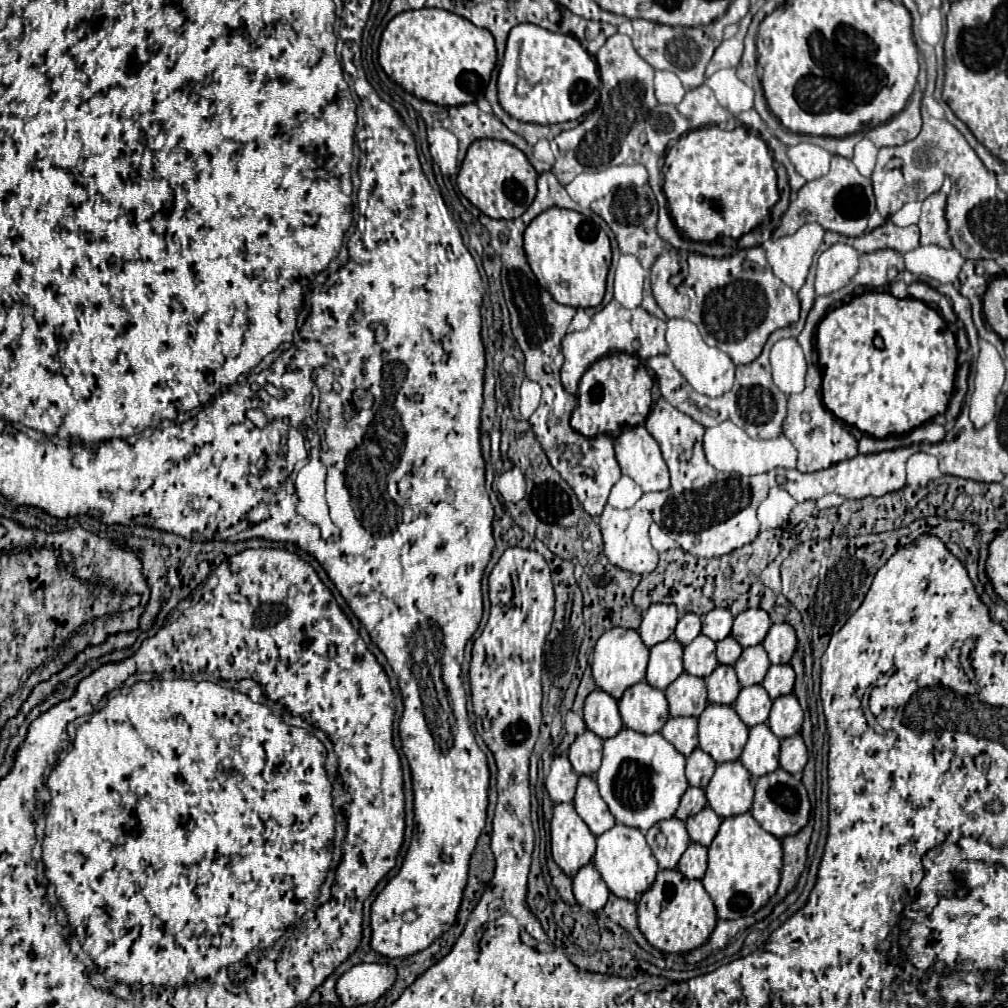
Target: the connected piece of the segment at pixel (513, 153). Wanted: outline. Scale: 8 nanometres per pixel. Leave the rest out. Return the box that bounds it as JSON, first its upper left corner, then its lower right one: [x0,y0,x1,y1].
[457,139,537,219]

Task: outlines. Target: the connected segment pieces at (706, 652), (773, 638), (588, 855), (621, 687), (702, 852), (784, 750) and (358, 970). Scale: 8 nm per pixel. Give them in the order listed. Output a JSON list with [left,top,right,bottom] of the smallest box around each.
[[683,635,717,679],[763,623,797,665],[551,803,595,877],[593,627,649,699],[677,843,707,881],[779,735,807,775],[335,963,395,1007]]

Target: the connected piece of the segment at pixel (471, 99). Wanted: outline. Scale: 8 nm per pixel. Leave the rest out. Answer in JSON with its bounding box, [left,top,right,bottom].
[379,7,497,107]

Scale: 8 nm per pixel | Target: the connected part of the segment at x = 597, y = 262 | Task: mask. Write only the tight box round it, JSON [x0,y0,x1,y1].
[525,207,611,309]

